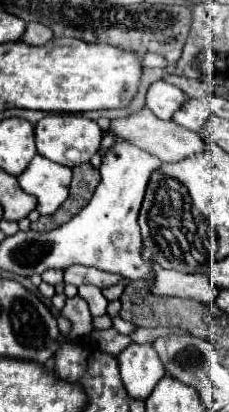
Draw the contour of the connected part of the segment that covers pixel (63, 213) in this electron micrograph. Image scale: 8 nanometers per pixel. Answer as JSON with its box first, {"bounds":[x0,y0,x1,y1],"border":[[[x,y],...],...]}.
{"bounds":[31,164,101,232],"border":[[[81,164],[81,166],[75,166],[73,168],[73,182],[71,182],[71,192],[69,192],[69,198],[67,202],[61,204],[61,208],[51,214],[51,216],[41,216],[37,222],[31,224],[31,228],[35,232],[47,232],[47,230],[55,230],[57,226],[65,224],[67,220],[71,220],[77,212],[81,212],[93,192],[95,192],[95,186],[99,184],[101,176],[99,172],[91,166],[91,164]]]}

